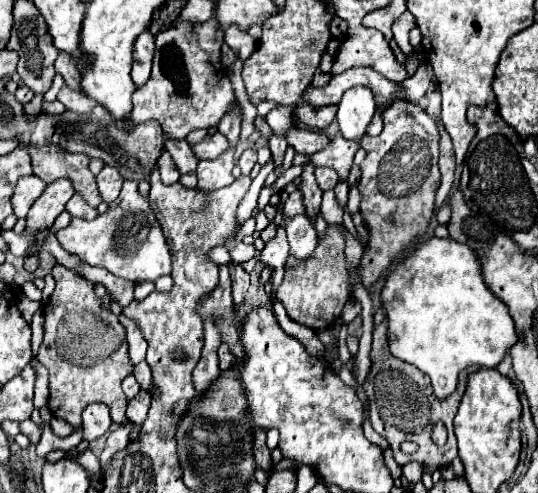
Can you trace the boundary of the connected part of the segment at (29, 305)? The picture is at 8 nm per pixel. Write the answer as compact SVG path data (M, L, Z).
M22 296L20 302L18 302L18 310L22 312L22 316L24 316L26 322L32 321L32 316L34 316L34 312L38 309L40 309L40 301L28 300L26 296Z

